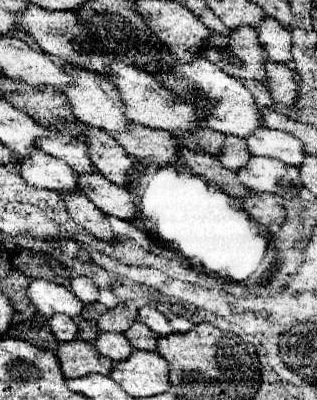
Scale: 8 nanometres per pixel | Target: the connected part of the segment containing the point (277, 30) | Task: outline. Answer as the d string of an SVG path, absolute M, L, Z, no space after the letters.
M267 16L255 28L259 34L257 40L271 62L289 62L291 60L291 36L285 30L285 26L281 26L279 22L275 22L273 18Z

